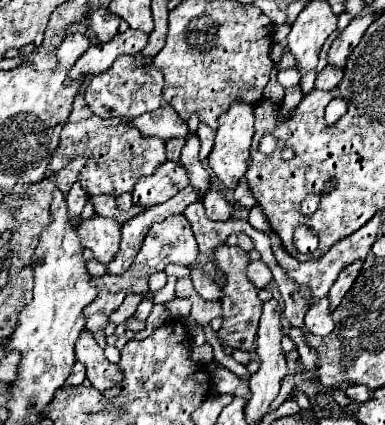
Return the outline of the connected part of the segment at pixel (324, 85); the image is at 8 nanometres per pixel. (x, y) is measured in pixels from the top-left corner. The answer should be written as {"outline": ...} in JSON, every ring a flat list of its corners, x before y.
{"outline":[[325,67,319,75,317,75,317,81,315,81,315,87,321,89,321,91,331,91,337,87,337,83,341,83,343,79,343,69,335,69,335,67]]}

